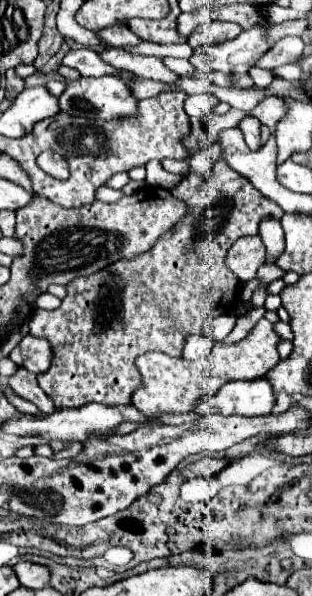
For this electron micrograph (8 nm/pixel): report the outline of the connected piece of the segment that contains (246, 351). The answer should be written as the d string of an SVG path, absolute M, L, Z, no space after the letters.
M259 320L245 340L233 346L225 346L215 342L209 356L199 358L195 362L183 360L183 358L171 358L163 352L147 352L137 358L135 366L141 372L143 388L139 388L135 398L135 408L139 412L147 412L149 416L161 416L161 414L185 414L193 412L199 398L211 398L215 396L223 384L231 380L257 380L263 378L279 360L277 344L281 338L275 334L273 324L269 320Z

